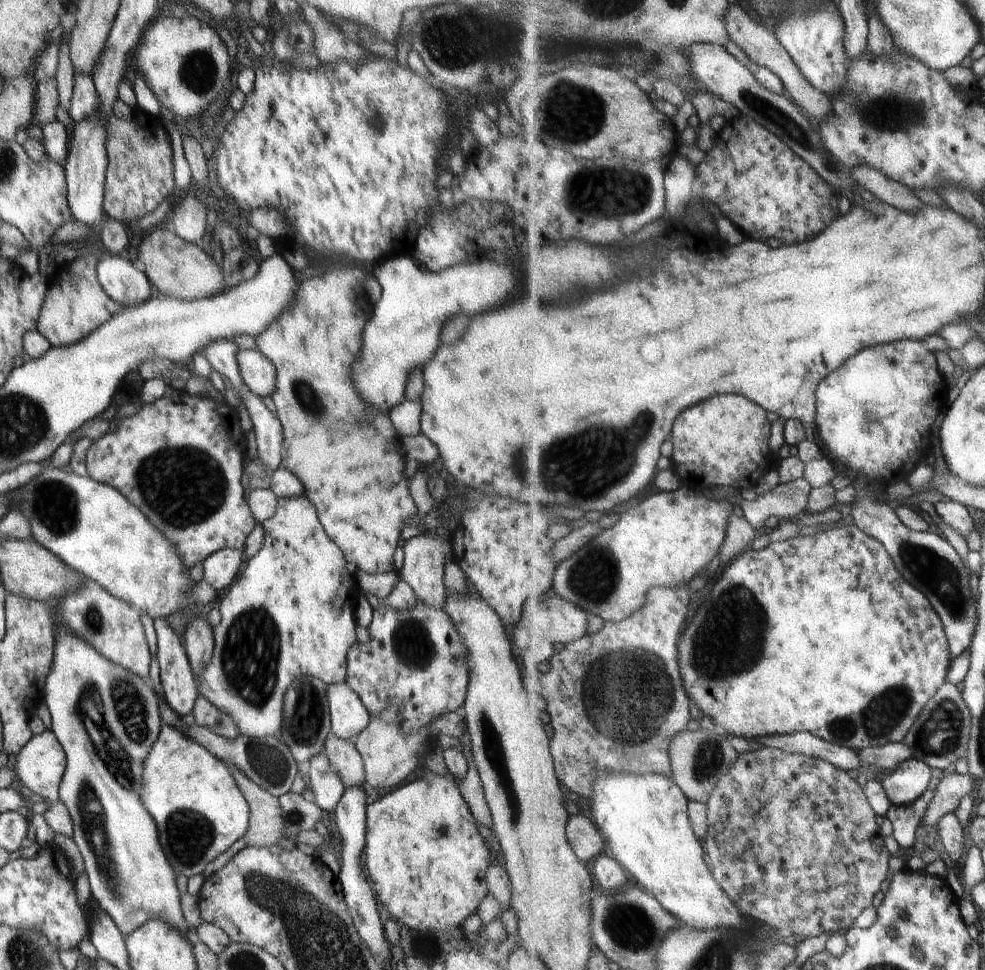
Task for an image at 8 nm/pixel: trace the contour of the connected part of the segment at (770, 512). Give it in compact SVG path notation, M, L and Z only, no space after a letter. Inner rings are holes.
M806 479L792 484L780 482L775 489L761 492L752 501L745 494L741 508L758 531L766 531L768 519L773 516L791 525L796 514L802 510L806 512L813 489Z

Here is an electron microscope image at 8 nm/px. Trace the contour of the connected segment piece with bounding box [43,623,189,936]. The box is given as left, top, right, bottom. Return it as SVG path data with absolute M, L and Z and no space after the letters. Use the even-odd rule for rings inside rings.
M60 623L54 638L51 669L43 684L43 701L49 710L51 731L60 741L67 760L59 797L72 819L73 839L90 882L90 894L124 936L152 919L166 921L187 936L189 926L180 907L176 873L162 850L153 816L141 801L143 762L158 740L163 724L159 698L152 686L146 686L137 674L114 664Z

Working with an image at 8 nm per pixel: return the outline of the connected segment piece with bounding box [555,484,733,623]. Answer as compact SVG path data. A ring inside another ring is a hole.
M684 484L674 492L650 495L625 513L614 528L604 531L599 538L562 561L555 576L556 592L566 600L580 605L585 611L601 616L604 622L619 623L630 618L646 603L652 587L676 588L688 585L718 554L726 542L733 505L706 498L704 491Z

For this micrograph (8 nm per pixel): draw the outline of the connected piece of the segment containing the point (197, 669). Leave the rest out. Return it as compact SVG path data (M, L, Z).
M197 618L188 625L184 636L184 648L195 679L203 674L210 662L214 648L213 628L209 622Z

